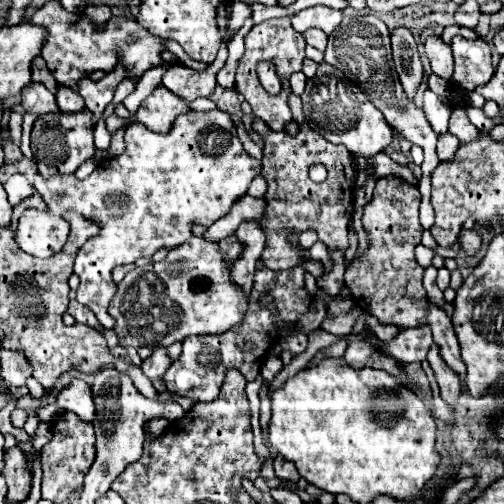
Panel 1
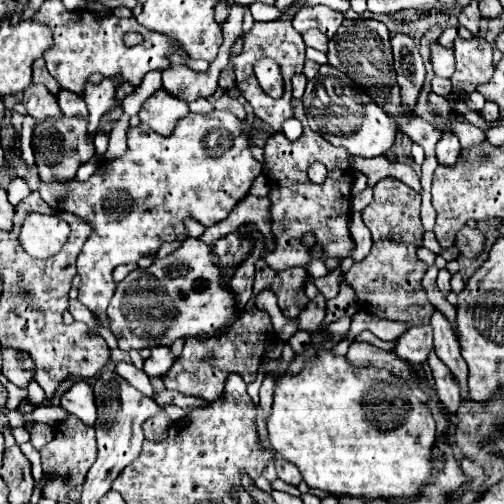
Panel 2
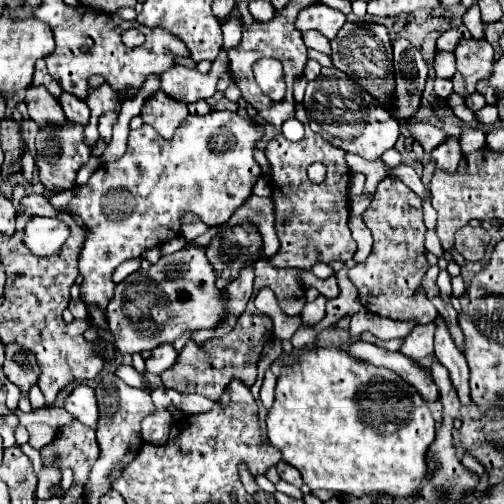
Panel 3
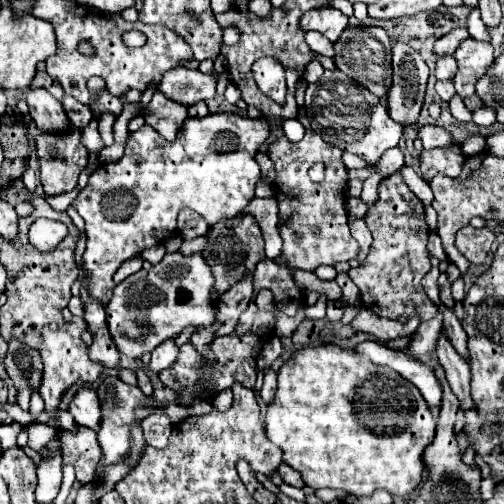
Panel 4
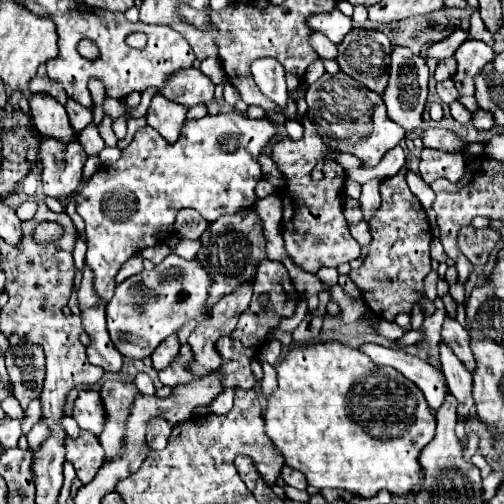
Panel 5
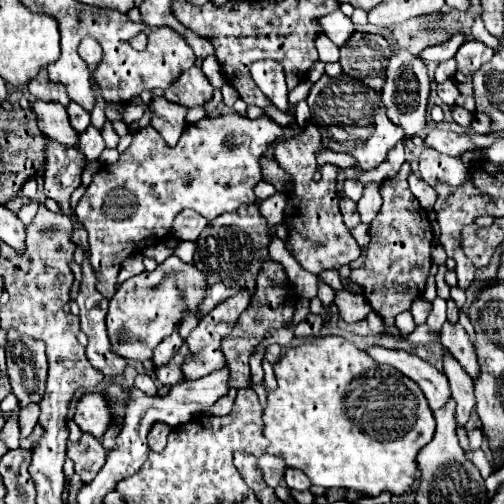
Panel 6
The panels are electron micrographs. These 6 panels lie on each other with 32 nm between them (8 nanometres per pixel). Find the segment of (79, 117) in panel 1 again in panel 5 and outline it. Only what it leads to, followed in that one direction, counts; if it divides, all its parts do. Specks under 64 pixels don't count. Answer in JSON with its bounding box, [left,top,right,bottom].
[40,140,86,200]

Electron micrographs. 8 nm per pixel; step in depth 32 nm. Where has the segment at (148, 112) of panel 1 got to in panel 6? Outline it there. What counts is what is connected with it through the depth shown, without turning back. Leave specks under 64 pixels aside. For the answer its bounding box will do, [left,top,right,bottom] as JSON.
[152,98,186,146]

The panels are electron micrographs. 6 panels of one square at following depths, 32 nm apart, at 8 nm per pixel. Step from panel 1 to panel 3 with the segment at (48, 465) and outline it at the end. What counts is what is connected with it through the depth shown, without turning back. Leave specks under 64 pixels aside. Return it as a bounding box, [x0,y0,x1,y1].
[40,420,100,484]

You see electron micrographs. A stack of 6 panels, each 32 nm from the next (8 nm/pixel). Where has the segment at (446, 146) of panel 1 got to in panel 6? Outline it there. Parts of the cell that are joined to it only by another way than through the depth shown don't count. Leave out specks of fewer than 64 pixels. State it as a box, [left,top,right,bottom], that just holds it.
[420,148,466,186]

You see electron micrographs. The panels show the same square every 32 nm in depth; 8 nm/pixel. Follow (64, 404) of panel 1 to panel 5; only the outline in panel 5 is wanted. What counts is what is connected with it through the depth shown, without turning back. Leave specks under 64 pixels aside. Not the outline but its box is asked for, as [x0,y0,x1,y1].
[74,390,106,436]

